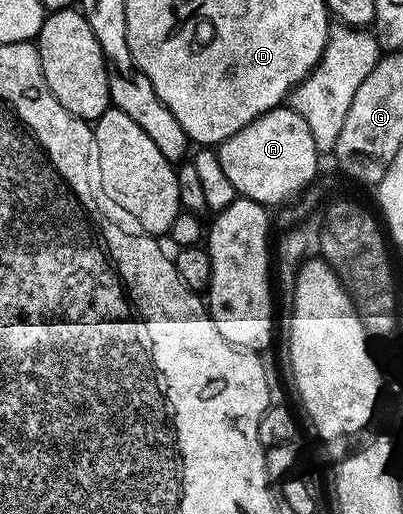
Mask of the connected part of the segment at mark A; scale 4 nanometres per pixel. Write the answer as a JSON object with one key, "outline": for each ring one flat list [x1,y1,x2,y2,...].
{"outline":[[289,106,272,108,254,118,254,122,242,126,238,134,218,145,218,155,222,171,230,178,237,194,264,205,268,210,303,197,318,180,316,171,322,159,310,126]]}

